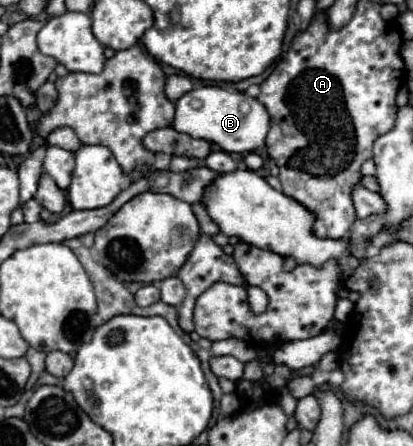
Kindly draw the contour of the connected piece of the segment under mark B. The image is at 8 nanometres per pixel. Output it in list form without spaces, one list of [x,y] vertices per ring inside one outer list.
[[[200,86],[186,92],[176,102],[176,118],[172,128],[194,138],[210,140],[224,152],[254,152],[264,148],[270,116],[256,98],[250,98],[242,92],[230,92],[220,86]]]

